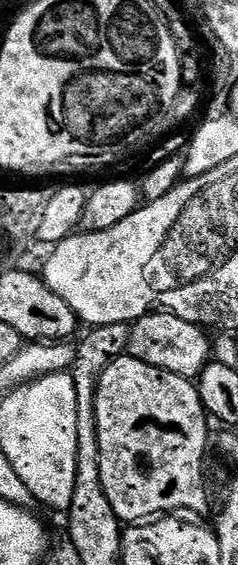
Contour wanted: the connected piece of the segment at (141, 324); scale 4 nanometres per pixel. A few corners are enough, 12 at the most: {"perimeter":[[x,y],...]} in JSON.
{"perimeter":[[169,313],[134,320],[133,359],[194,381],[207,332]]}

